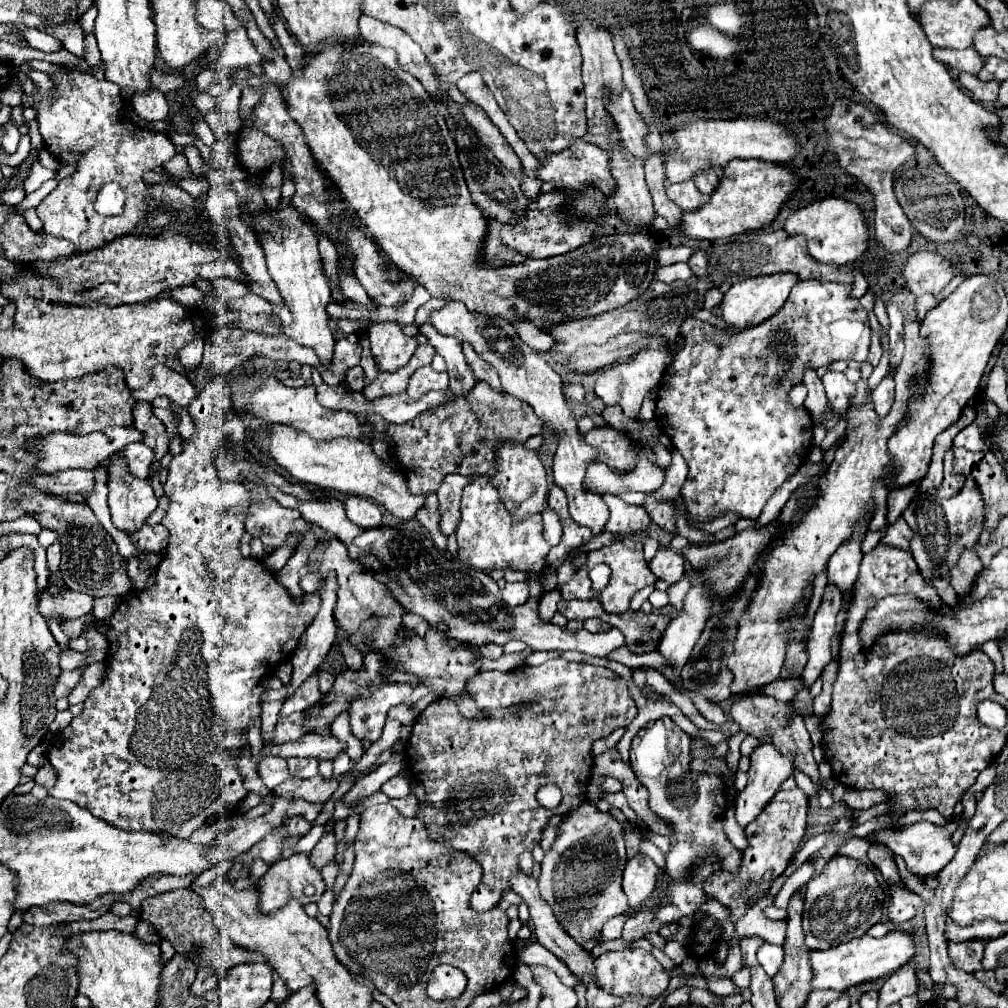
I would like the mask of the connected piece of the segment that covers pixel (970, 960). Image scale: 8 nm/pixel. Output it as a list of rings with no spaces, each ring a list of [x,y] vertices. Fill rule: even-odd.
[[[960,942],[960,944],[948,944],[948,956],[952,964],[968,974],[974,974],[982,970],[982,954],[984,944],[980,942]]]

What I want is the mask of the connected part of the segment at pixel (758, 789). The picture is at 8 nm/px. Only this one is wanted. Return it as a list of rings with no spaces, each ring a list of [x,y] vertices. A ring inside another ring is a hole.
[[[770,742],[766,744],[760,744],[752,756],[750,756],[752,764],[750,764],[750,770],[748,770],[748,784],[742,792],[738,792],[736,796],[736,822],[740,824],[740,828],[746,828],[764,808],[766,804],[774,798],[774,794],[780,790],[780,784],[792,774],[792,760],[794,760],[794,754],[780,754]]]

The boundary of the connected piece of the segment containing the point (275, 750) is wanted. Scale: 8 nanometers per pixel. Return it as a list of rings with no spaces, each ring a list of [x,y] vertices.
[[[308,734],[298,742],[282,744],[282,746],[264,746],[262,756],[280,756],[280,758],[316,758],[316,760],[334,760],[338,754],[346,752],[346,744],[340,742],[336,736],[328,734]]]

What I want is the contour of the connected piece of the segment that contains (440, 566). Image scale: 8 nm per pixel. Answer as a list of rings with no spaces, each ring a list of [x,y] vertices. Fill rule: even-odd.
[[[272,488],[272,494],[286,508],[296,508],[298,512],[302,512],[304,520],[318,524],[326,532],[332,532],[334,536],[338,536],[338,540],[346,544],[352,558],[364,556],[364,552],[372,552],[374,556],[378,556],[378,560],[386,564],[386,572],[396,574],[400,578],[400,584],[396,584],[390,576],[376,574],[378,580],[384,580],[384,584],[390,584],[390,590],[394,592],[396,600],[408,612],[422,616],[430,626],[438,626],[444,622],[448,626],[448,636],[454,640],[468,642],[472,646],[482,646],[486,642],[504,646],[510,640],[522,640],[534,652],[576,650],[588,656],[606,656],[608,652],[624,646],[624,636],[616,628],[610,628],[604,634],[592,634],[584,628],[570,632],[564,626],[540,622],[538,602],[536,602],[536,594],[540,592],[540,582],[530,582],[532,598],[528,600],[528,604],[522,604],[516,608],[508,606],[504,598],[500,596],[498,584],[486,572],[468,568],[466,564],[460,564],[460,560],[452,560],[444,552],[440,552],[434,546],[428,530],[418,520],[404,522],[402,526],[396,526],[396,528],[394,526],[360,528],[346,518],[344,504],[336,498],[298,502],[294,496],[282,496],[278,488]]]

